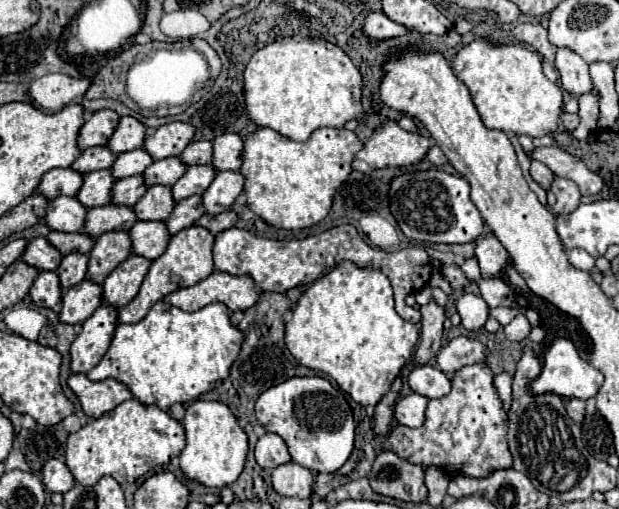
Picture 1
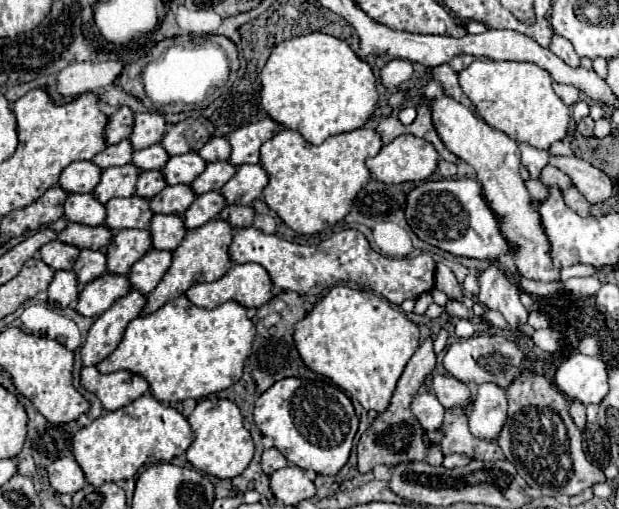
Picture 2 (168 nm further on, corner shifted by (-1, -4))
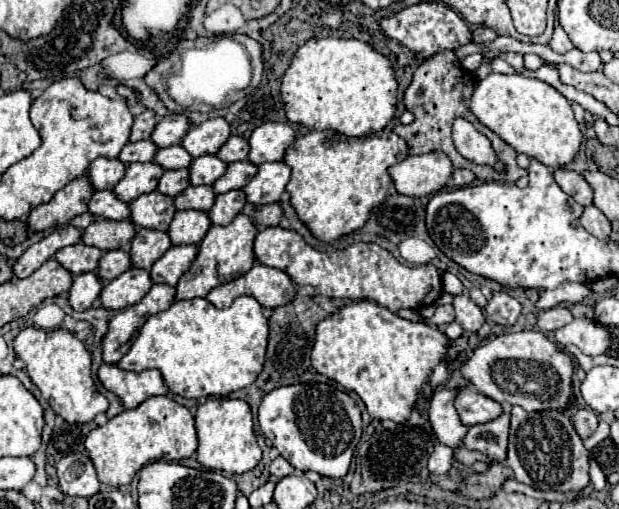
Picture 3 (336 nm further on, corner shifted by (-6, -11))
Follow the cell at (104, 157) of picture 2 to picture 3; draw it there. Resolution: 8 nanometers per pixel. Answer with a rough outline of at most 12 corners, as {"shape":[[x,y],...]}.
{"shape":[[152,140],[128,142],[120,160],[124,164],[150,162],[158,152]]}

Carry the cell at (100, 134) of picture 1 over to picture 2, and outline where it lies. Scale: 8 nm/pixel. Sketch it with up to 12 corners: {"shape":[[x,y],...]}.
{"shape":[[129,107],[107,119],[107,145],[127,139],[133,129]]}

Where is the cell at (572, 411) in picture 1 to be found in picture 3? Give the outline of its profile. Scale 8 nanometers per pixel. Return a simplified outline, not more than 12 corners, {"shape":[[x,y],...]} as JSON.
{"shape":[[582,408],[572,416],[578,436],[584,440],[598,426],[598,414]]}

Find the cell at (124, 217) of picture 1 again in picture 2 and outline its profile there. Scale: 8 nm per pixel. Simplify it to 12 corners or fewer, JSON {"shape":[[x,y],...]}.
{"shape":[[137,195],[105,203],[109,229],[147,229],[149,201]]}

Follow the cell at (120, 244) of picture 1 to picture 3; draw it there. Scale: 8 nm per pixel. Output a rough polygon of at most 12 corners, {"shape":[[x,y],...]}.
{"shape":[[138,228],[132,264],[150,270],[172,246],[168,232]]}

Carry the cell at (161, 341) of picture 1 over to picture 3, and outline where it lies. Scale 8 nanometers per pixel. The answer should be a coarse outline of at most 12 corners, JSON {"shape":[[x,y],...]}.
{"shape":[[174,302],[146,320],[124,370],[170,392],[228,396],[264,368],[268,318]]}

